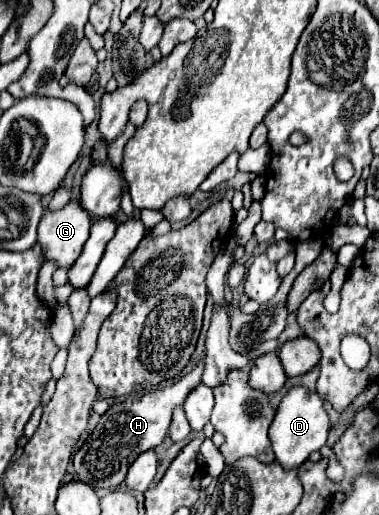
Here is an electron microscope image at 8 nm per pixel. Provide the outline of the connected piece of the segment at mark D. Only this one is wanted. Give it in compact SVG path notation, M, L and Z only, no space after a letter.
M306 387L290 389L288 395L278 405L276 417L270 425L270 441L276 453L276 461L288 471L300 467L310 457L310 453L326 445L328 429L330 421L324 411L324 401L320 401L320 397L316 397L316 393L310 393Z

